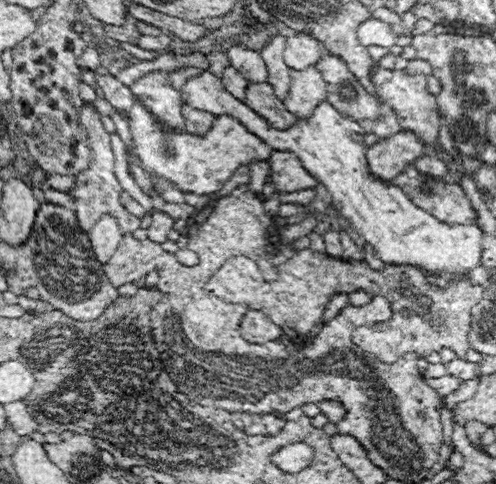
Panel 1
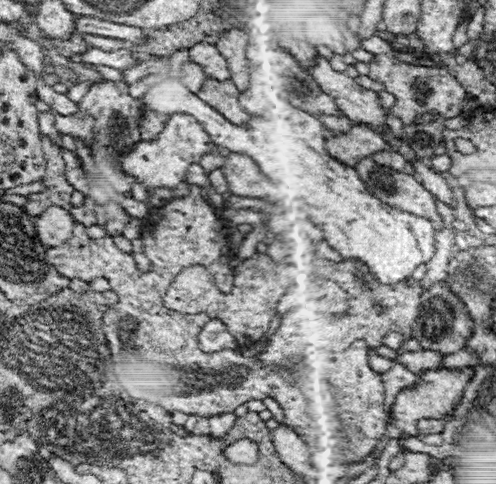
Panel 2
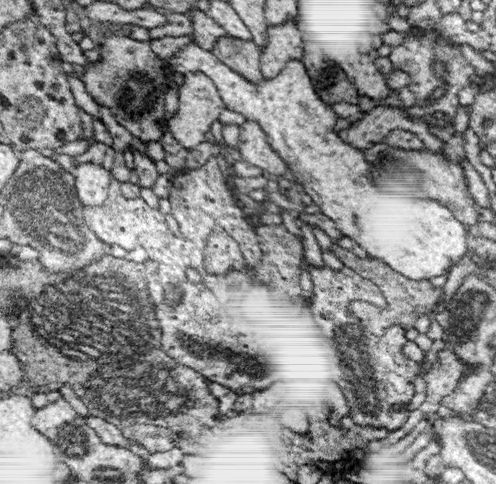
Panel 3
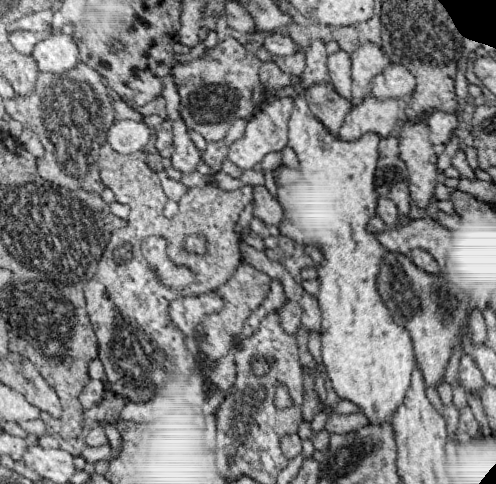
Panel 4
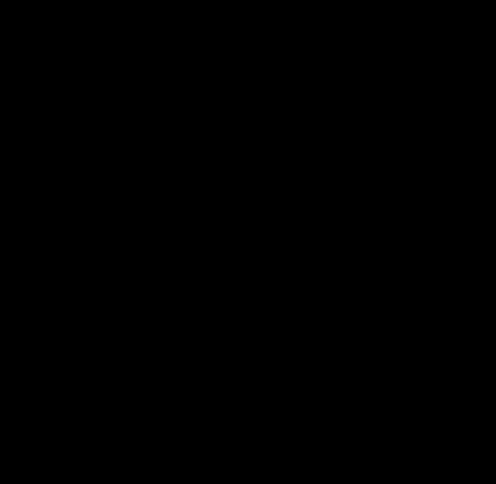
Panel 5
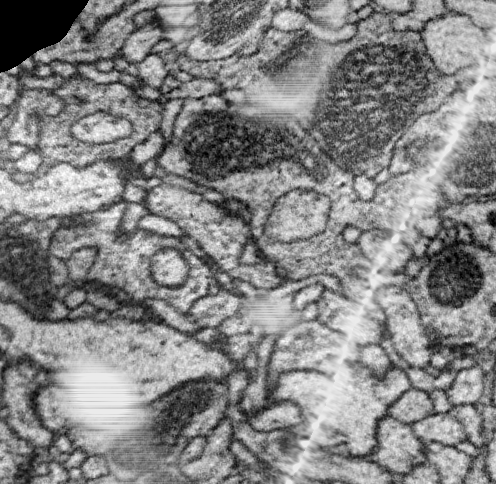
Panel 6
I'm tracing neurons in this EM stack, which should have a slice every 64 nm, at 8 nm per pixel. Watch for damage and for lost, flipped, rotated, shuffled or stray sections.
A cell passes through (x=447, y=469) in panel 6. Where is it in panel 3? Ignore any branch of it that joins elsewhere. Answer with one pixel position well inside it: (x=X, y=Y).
(x=249, y=4)

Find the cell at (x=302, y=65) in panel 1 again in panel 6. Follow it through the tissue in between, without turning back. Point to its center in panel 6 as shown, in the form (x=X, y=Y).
(x=420, y=481)

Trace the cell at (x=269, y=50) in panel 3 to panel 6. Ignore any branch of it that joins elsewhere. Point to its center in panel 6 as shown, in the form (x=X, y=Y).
(x=396, y=445)

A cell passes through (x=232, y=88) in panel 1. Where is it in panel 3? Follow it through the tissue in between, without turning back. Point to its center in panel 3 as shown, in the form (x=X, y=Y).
(x=207, y=33)

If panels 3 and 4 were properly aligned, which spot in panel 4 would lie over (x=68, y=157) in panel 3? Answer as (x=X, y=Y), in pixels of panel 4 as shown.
(x=119, y=102)

